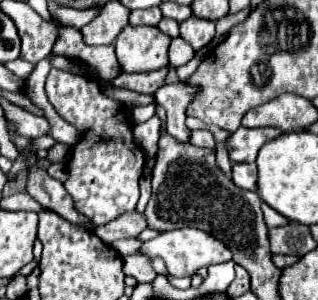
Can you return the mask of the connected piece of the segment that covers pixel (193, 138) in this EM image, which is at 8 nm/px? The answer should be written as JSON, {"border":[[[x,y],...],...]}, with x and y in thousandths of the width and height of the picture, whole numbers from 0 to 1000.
{"border":[[[604,433],[597,447],[597,480],[610,487],[642,487],[642,493],[673,493],[673,453],[654,433]]]}

